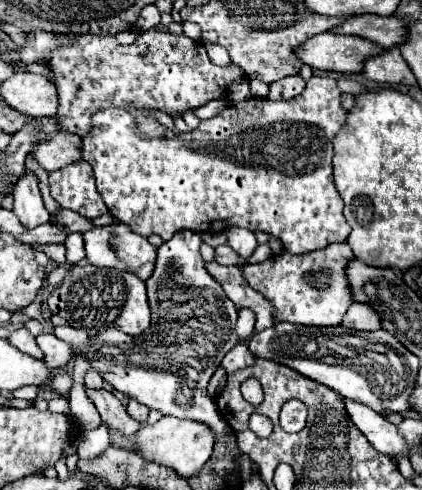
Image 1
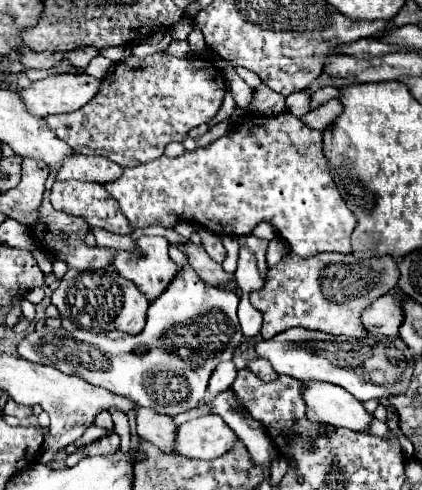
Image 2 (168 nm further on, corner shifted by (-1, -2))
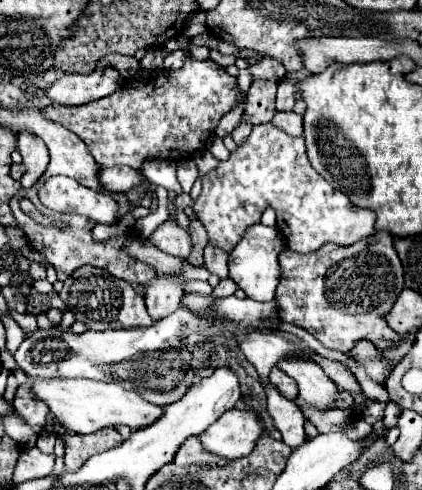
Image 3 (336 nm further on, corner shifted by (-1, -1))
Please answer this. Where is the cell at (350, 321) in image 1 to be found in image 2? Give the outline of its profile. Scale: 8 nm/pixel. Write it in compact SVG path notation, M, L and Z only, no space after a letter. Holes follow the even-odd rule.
M398 290L378 298L368 310L364 310L362 314L362 322L366 326L366 330L370 334L382 334L382 336L390 336L396 338L398 330L404 322L404 308L402 304L402 294L398 294Z

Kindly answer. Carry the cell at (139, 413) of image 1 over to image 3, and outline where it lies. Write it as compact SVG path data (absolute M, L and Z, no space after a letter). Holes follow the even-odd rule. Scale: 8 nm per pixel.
M188 437L184 441L184 445L180 445L180 449L176 451L174 463L180 467L186 467L186 465L224 465L226 459L204 451L198 437Z

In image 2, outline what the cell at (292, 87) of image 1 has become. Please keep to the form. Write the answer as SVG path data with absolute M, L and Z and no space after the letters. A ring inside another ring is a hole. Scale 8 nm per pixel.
M260 84L254 90L254 98L252 98L250 106L248 106L248 112L260 114L260 116L274 116L274 114L280 114L284 110L286 110L284 96L270 90L266 84Z

